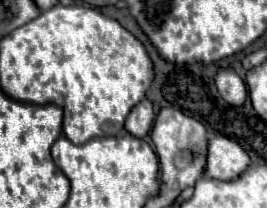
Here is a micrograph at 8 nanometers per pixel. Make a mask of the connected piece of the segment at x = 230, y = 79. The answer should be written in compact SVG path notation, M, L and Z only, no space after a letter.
M218 69L214 75L220 97L230 105L242 105L248 97L244 81L232 69Z

